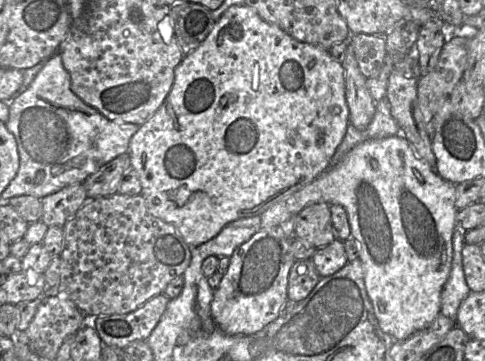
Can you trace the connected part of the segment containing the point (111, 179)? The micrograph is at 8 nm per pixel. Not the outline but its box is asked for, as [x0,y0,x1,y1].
[83,153,131,198]

